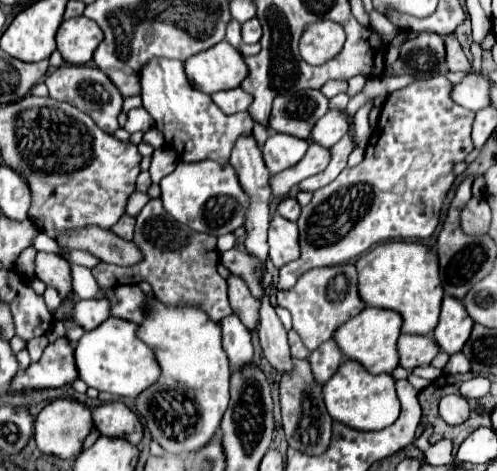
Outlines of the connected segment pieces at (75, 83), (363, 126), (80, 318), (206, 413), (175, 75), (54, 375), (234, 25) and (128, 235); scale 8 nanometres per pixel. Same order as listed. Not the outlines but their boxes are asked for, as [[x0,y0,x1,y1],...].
[[45,65,123,133],[355,99,373,147],[69,299,109,331],[135,283,229,453],[139,57,253,163],[11,337,77,393],[225,21,241,49],[111,215,135,241]]

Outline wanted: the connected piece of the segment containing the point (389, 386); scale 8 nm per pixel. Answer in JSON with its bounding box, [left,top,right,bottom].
[323,361,399,431]

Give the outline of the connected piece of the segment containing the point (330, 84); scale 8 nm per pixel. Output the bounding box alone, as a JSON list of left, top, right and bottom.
[319,81,347,99]

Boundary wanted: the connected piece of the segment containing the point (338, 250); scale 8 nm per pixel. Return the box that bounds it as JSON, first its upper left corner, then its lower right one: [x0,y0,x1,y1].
[279,75,475,291]

